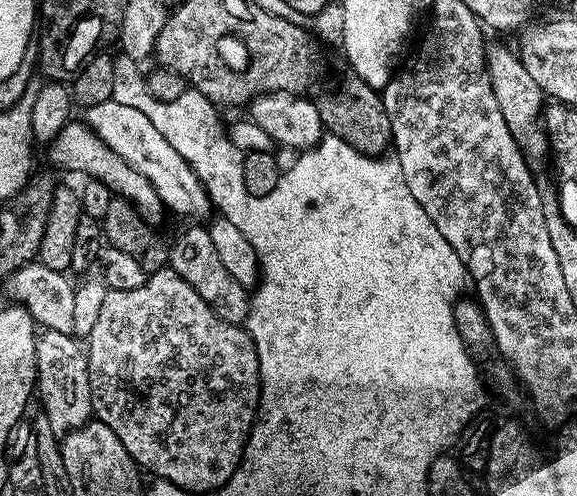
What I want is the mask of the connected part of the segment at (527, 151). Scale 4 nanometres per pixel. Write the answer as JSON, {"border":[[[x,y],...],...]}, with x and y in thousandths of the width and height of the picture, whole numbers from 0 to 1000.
{"border":[[[842,85],[842,125],[846,153],[851,155],[854,192],[867,210],[873,244],[905,302],[912,325],[920,331],[948,325],[953,310],[953,282],[943,260],[943,192],[934,169],[922,161],[920,147],[908,137],[893,95],[875,93],[870,85]]]}

